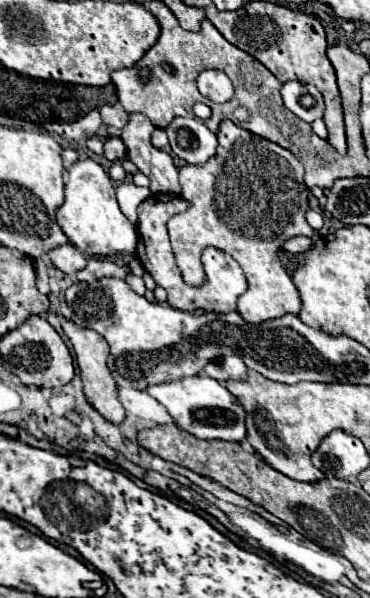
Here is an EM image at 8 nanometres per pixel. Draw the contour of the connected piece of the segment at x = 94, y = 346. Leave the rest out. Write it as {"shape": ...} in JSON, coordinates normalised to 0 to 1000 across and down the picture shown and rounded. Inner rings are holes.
{"shape":[[[168,532],[168,548],[184,559],[200,589],[205,589],[205,602],[211,602],[211,615],[216,615],[216,629],[222,629],[222,642],[227,642],[227,659],[238,666],[238,672],[303,709],[330,709],[341,702],[341,686],[319,669],[319,642],[303,632],[292,612],[286,612],[286,599],[292,599],[292,572],[259,559],[254,552],[227,552],[205,542],[195,542],[189,535]]]}

